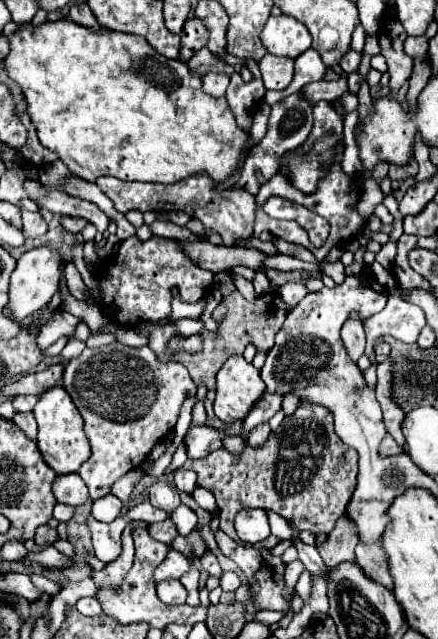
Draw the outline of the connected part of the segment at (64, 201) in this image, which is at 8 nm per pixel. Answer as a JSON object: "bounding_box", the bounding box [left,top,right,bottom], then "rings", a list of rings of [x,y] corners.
{"bounding_box":[25,180,109,232],"rings":[[[25,180],[25,190],[27,190],[31,200],[35,200],[41,208],[51,210],[53,214],[85,218],[87,222],[95,224],[99,232],[105,232],[107,226],[109,226],[109,218],[91,202],[67,196],[63,192],[57,192],[57,190],[55,192],[47,192],[41,186],[41,182],[35,182],[35,180]]]}

